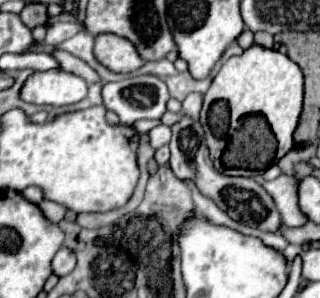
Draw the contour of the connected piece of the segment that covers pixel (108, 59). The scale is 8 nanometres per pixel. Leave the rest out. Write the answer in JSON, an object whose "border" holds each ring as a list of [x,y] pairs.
{"border":[[[104,33],[96,37],[94,45],[96,59],[114,73],[130,73],[144,65],[144,59],[138,55],[136,47],[124,37]]]}

